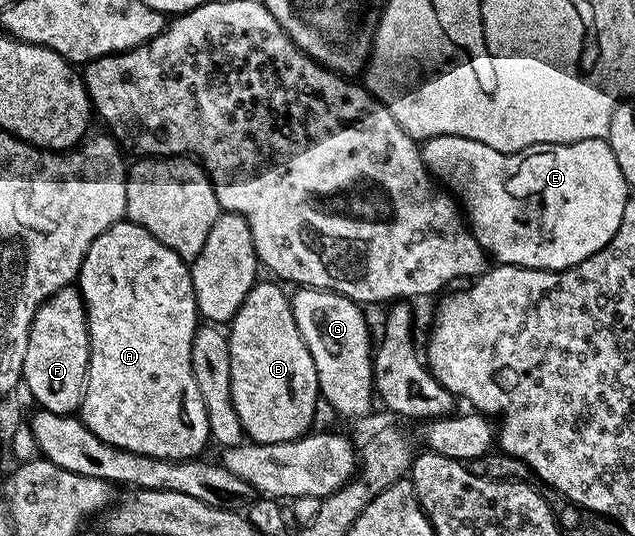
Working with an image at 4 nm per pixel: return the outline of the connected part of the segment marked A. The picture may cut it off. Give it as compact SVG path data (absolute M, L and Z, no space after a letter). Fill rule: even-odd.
M123 221L112 225L88 249L84 261L78 270L76 280L78 291L86 306L86 324L90 334L90 360L88 361L88 373L86 374L86 392L82 395L80 418L100 441L108 441L108 445L116 445L120 449L128 449L132 453L144 453L148 457L160 457L161 459L192 459L203 454L206 443L211 442L210 426L208 425L208 413L204 409L204 397L200 397L200 389L196 389L196 377L192 377L192 337L200 326L200 316L194 286L187 260L181 259L172 249L160 245L148 229L140 225Z

